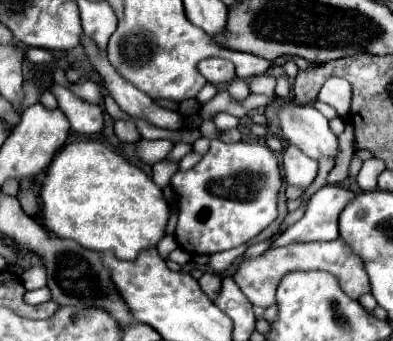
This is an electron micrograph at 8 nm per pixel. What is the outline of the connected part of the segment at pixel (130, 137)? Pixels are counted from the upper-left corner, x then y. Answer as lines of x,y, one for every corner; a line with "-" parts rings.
116,120
114,122
114,132
120,138
120,142
138,142
140,140
140,132
136,128
136,124
132,120

